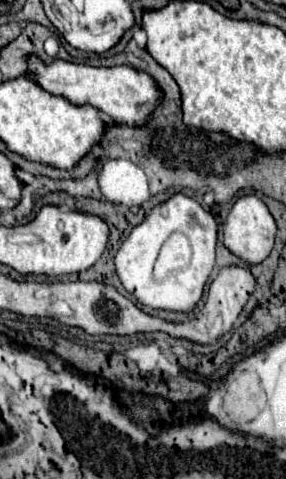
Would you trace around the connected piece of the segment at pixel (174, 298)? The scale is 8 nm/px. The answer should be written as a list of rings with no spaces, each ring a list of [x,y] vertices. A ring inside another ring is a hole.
[[[173,194],[169,200],[157,204],[141,224],[137,224],[131,234],[125,238],[121,248],[115,254],[117,276],[127,292],[131,292],[141,304],[157,310],[175,310],[189,312],[201,300],[205,282],[215,264],[215,244],[217,244],[217,222],[215,218],[201,208],[201,204],[185,194]],[[181,232],[189,238],[193,256],[187,268],[177,274],[177,282],[159,282],[153,278],[153,264],[163,242],[173,234]]]

